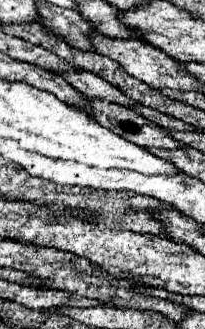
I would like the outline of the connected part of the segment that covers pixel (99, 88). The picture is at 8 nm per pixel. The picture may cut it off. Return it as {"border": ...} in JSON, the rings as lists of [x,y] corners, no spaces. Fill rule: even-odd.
{"border":[[[70,71],[70,75],[62,75],[64,79],[68,79],[70,85],[74,85],[76,91],[84,93],[86,97],[98,97],[98,99],[108,99],[110,103],[118,103],[118,105],[138,105],[134,101],[130,101],[128,97],[122,97],[122,93],[118,93],[116,87],[110,87],[110,83],[106,83],[104,79],[86,73],[86,71]]]}

